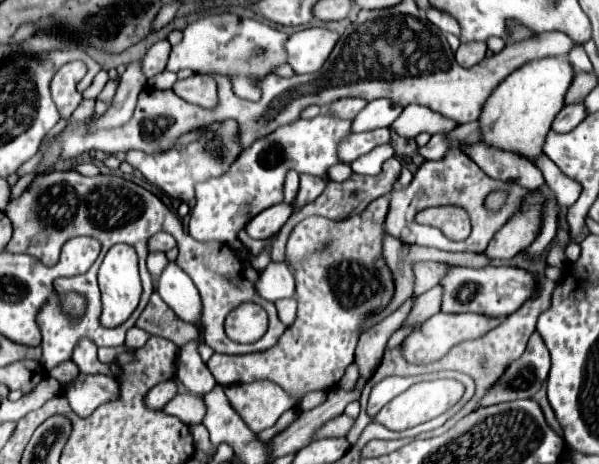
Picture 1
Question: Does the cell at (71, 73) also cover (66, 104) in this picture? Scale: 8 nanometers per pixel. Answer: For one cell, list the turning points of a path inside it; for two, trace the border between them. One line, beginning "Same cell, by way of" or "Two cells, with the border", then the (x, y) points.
Same cell, by way of (66, 89)

